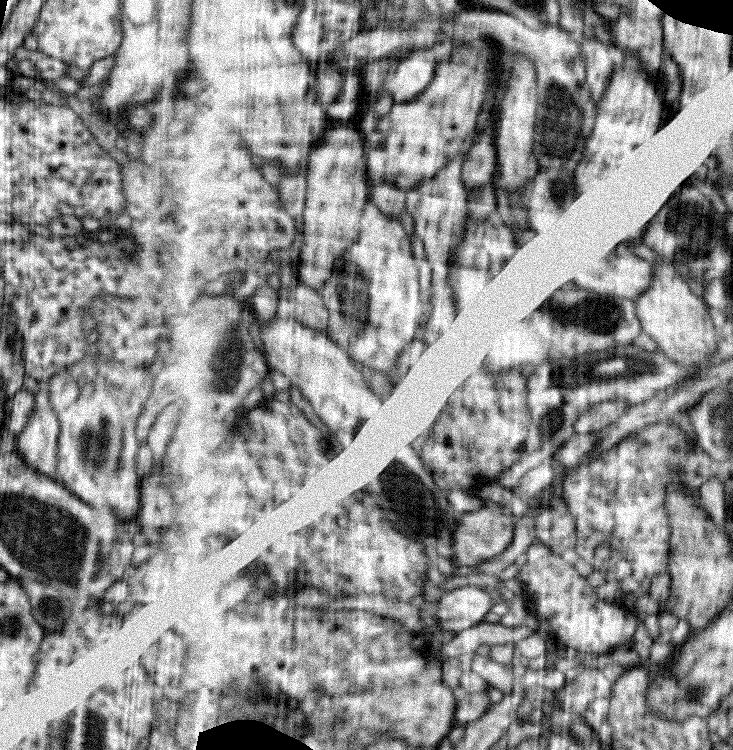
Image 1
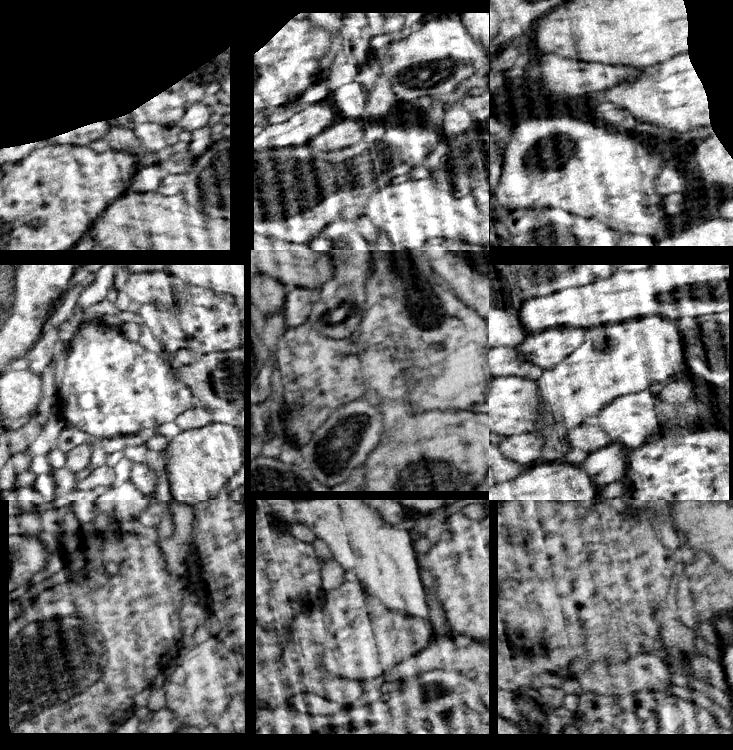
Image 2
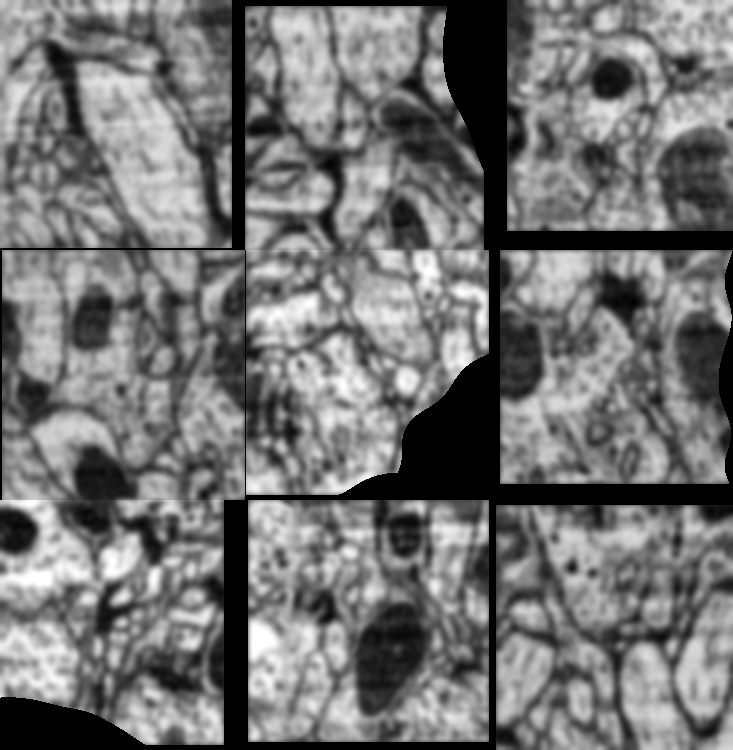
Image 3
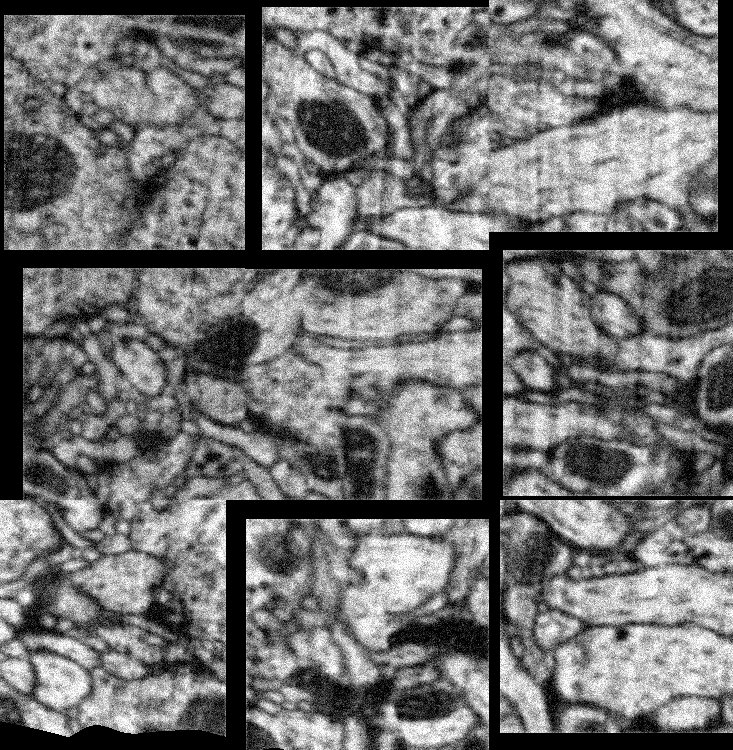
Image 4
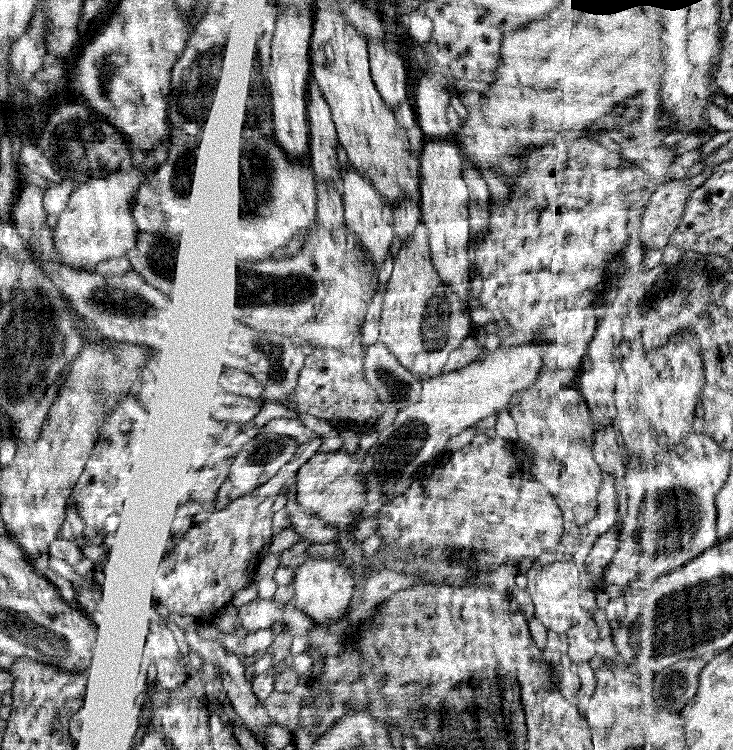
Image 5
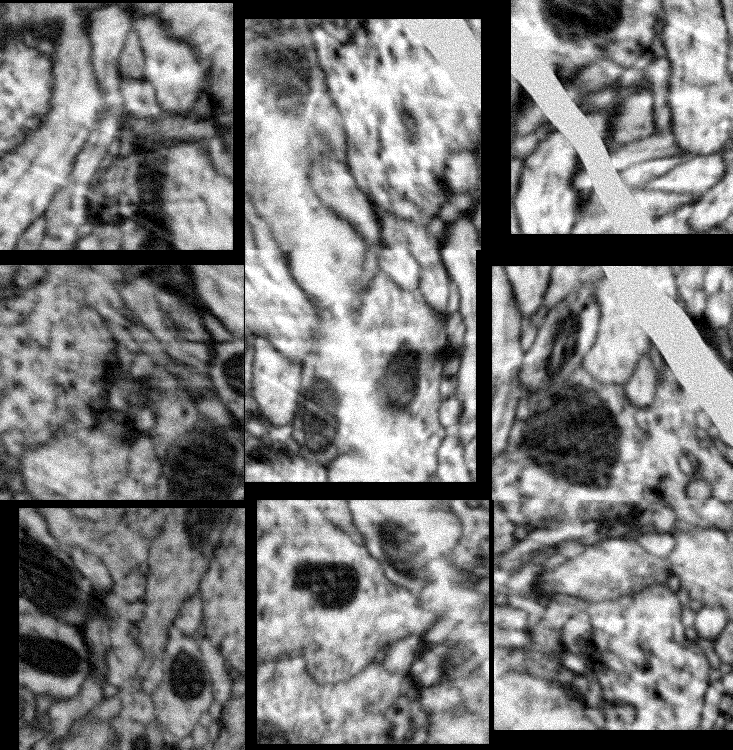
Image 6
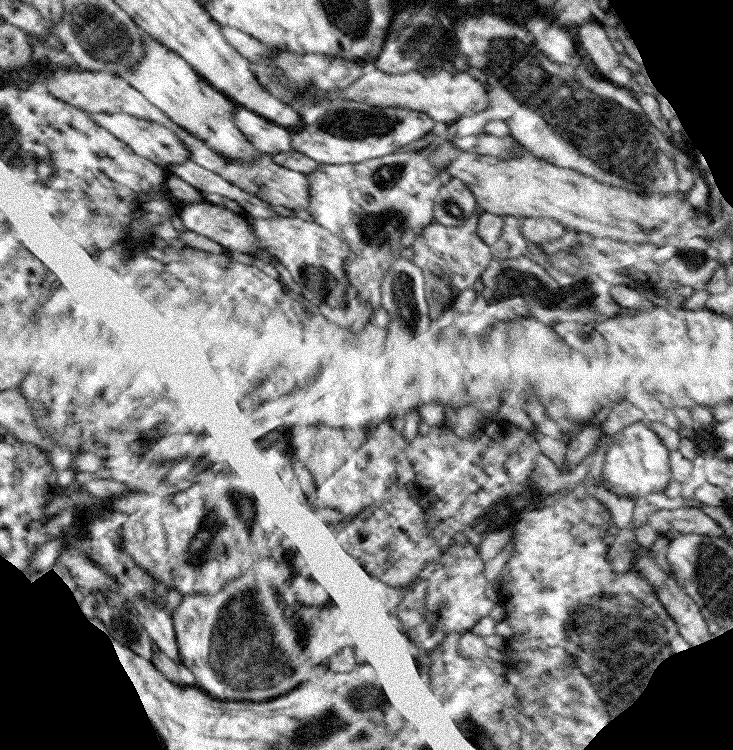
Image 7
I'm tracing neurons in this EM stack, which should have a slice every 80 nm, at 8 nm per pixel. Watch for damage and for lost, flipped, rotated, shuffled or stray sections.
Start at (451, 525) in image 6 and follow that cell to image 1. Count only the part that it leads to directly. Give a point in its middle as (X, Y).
(487, 531)

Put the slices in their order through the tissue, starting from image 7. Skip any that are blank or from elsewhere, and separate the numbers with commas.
7, 2, 5, 1, 4, 3, 6

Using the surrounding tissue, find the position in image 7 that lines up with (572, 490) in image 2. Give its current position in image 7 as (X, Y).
(209, 223)

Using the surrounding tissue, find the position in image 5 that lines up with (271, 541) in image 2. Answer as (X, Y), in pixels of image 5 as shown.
(457, 471)

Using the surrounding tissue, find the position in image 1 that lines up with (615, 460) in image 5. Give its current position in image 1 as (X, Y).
(161, 391)

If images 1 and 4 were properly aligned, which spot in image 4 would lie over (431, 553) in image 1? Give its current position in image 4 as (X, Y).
(199, 343)

